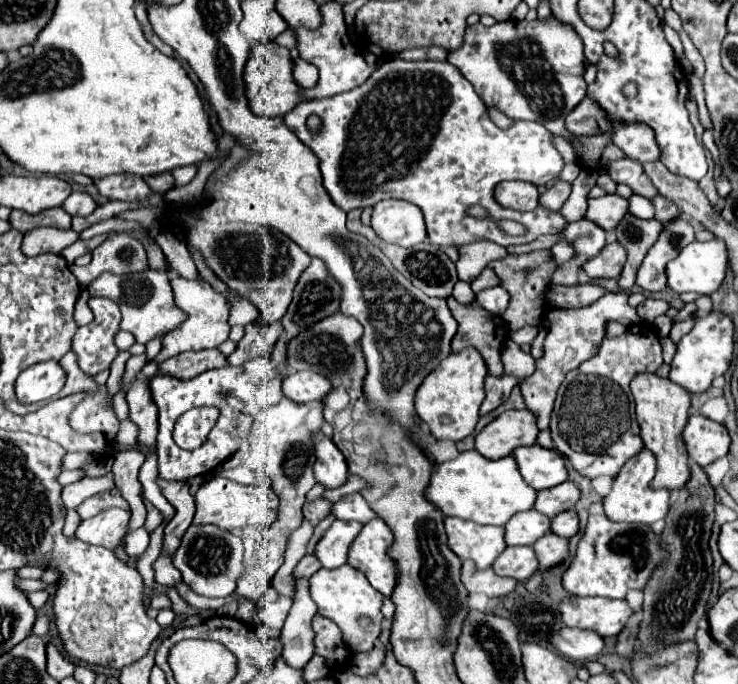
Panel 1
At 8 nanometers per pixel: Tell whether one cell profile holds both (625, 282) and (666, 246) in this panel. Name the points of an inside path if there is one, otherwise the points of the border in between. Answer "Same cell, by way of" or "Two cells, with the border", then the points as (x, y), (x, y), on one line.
Two cells, with the border (636, 284), (639, 267), (643, 264), (643, 259), (647, 256), (649, 249), (655, 245), (659, 235), (664, 231), (664, 226)

